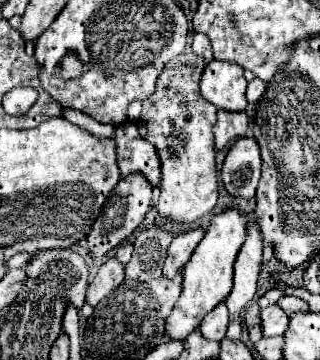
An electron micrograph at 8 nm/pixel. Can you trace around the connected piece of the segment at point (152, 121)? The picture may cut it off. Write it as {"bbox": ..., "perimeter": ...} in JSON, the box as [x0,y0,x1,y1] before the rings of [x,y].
{"bbox":[137,53,217,225],"perimeter":[[[181,53],[173,57],[157,79],[157,91],[143,101],[143,111],[137,121],[141,137],[153,147],[161,159],[159,203],[155,211],[181,225],[191,225],[207,215],[217,201],[217,169],[213,151],[213,123],[217,107],[205,101],[199,93],[199,79],[205,61],[195,53]]]}

